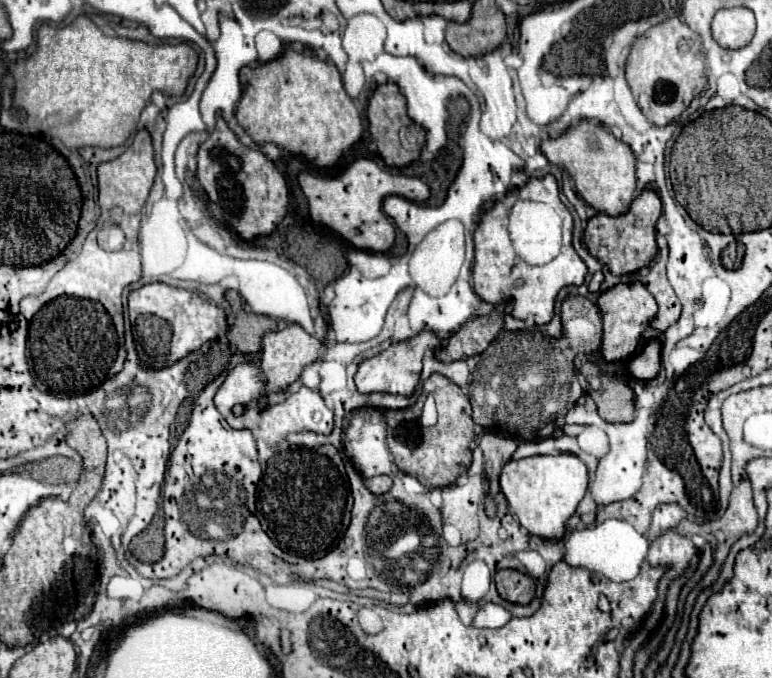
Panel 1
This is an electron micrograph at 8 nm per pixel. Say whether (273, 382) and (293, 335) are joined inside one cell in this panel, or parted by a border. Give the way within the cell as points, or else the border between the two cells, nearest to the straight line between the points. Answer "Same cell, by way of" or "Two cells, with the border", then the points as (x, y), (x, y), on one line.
Same cell, by way of (286, 369)

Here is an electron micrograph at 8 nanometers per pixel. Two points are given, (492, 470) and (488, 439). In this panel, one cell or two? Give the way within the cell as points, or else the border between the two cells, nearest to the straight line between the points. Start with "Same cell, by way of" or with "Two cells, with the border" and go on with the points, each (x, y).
Same cell, by way of (495, 456)

